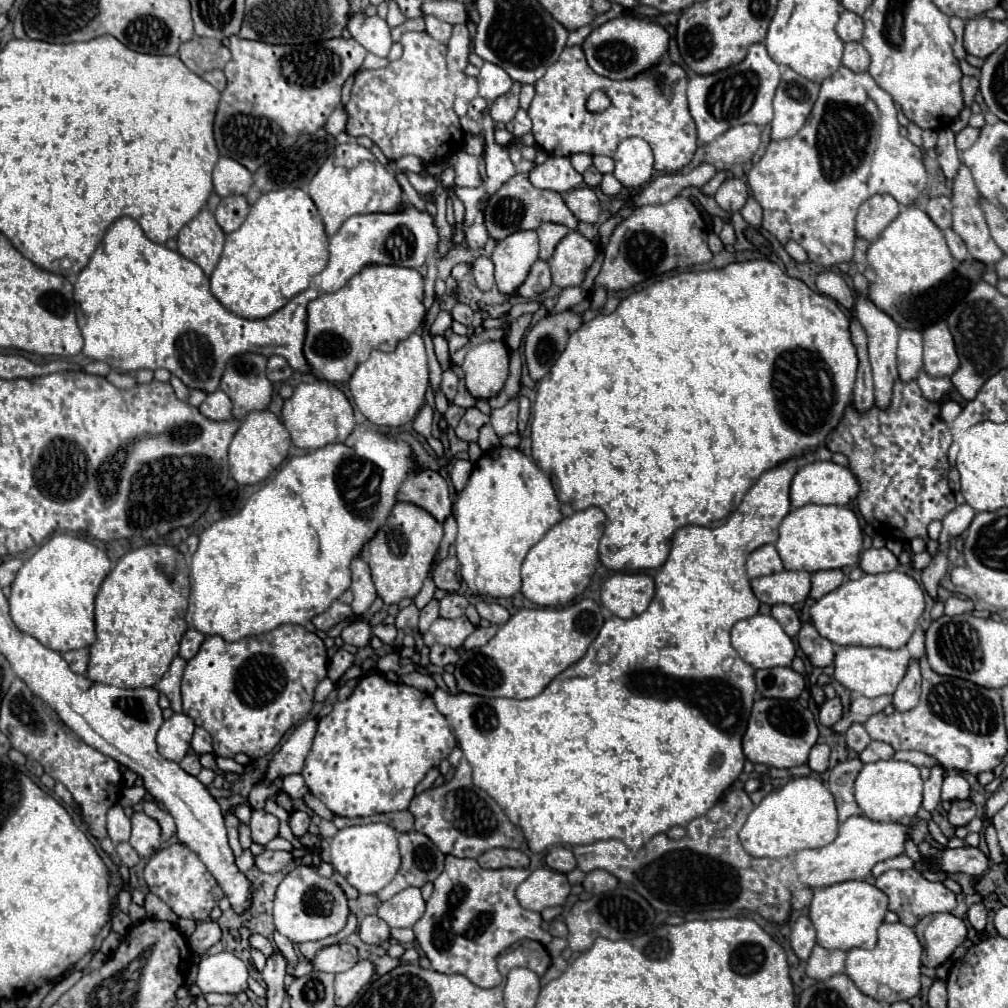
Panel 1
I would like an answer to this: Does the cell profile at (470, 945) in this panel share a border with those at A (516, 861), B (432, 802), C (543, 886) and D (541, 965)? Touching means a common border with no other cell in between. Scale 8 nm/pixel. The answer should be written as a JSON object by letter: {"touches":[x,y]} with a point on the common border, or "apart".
{"A":{"touches":[500,867]},"B":{"touches":[461,857]},"C":{"touches":[518,899]},"D":{"touches":[511,948]}}

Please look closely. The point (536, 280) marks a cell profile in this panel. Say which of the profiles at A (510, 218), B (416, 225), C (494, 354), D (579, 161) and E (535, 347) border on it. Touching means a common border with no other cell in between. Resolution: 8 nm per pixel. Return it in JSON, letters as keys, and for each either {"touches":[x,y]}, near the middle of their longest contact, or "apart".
{"A":"apart","B":"apart","C":"apart","D":"apart","E":"apart"}

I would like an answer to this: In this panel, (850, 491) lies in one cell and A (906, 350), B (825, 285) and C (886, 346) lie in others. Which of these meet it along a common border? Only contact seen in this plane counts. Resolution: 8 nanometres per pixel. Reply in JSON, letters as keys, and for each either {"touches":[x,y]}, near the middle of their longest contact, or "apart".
{"A":"apart","B":"apart","C":"apart"}

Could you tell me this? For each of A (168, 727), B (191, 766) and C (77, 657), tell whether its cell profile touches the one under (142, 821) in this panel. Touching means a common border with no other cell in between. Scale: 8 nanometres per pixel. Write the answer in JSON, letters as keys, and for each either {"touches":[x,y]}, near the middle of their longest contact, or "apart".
{"A":"apart","B":"apart","C":"apart"}

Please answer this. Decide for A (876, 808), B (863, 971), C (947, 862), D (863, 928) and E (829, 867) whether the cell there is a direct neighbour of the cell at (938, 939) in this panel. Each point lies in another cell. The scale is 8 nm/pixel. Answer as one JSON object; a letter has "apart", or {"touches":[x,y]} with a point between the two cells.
{"A":"apart","B":{"touches":[923,952]},"C":"apart","D":"apart","E":"apart"}

